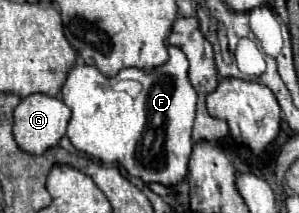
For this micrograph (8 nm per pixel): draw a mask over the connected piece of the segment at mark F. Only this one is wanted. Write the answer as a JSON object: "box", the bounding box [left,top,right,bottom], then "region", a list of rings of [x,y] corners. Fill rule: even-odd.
{"box":[60,46,196,184],"region":[[[170,46],[170,60],[154,70],[142,68],[124,68],[116,76],[108,78],[98,68],[88,64],[78,64],[70,68],[64,90],[60,92],[64,104],[72,110],[72,118],[68,122],[66,136],[74,144],[76,150],[104,162],[104,164],[118,164],[130,176],[136,176],[144,182],[160,182],[160,184],[178,184],[188,174],[188,158],[192,152],[192,124],[196,112],[196,90],[188,78],[188,58],[176,46]],[[118,80],[138,80],[142,90],[138,96],[130,96],[126,92],[116,92],[114,86]]]}

